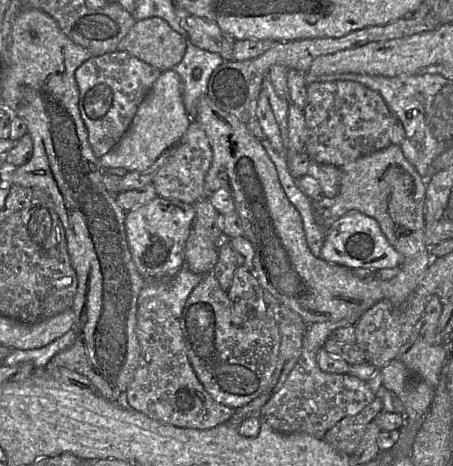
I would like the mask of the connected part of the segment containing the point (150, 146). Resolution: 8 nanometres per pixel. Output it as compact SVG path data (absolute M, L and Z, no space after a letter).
M172 69L162 71L139 105L127 131L111 151L99 158L99 163L103 168L124 168L129 172L146 170L181 140L191 122L183 102L180 76Z

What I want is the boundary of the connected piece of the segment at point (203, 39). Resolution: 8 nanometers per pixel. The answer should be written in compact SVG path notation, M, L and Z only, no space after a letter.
M175 6L175 13L181 27L187 33L187 40L193 45L219 54L225 61L231 61L236 39L224 32L215 22L197 17L181 7Z

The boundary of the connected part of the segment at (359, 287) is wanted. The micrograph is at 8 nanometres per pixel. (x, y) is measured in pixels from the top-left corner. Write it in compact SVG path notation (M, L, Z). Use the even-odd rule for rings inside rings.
M208 94L199 98L196 106L197 121L205 131L213 152L211 166L205 177L205 197L220 188L228 188L234 198L236 212L244 228L244 237L253 245L255 255L252 272L261 287L269 291L280 304L299 314L306 324L337 321L349 316L361 317L380 300L389 300L399 306L412 293L433 260L425 244L424 201L426 180L405 158L400 146L390 144L384 149L360 157L342 170L339 193L334 198L323 195L316 199L326 217L338 219L349 212L361 212L374 218L389 243L402 255L403 263L399 274L389 280L375 277L361 278L354 270L342 265L328 263L313 255L308 247L303 222L299 211L287 198L280 183L274 162L270 159L259 139L252 135L247 124L241 122L214 102Z

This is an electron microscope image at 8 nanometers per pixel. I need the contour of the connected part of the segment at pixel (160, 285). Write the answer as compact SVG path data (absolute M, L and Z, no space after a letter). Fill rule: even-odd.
M183 266L171 278L146 280L140 291L138 303L140 305L149 298L160 299L175 317L180 318L191 292L205 275L195 274Z

